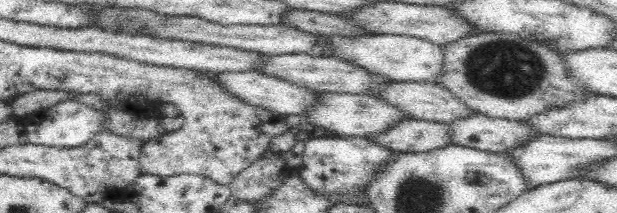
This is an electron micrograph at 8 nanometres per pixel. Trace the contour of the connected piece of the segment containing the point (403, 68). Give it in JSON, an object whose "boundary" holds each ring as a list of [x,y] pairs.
{"boundary":[[[382,34],[363,37],[331,37],[332,56],[350,60],[366,70],[380,74],[396,83],[426,82],[435,83],[443,72],[444,52],[441,45],[427,39],[413,38],[407,35]]]}

